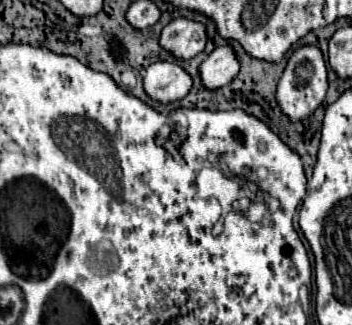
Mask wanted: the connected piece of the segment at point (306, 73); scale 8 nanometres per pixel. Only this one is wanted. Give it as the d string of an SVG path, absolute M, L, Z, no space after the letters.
M316 44L310 46L300 46L292 52L292 56L286 62L284 74L278 82L278 90L276 90L276 100L282 108L282 112L290 118L290 120L304 120L308 118L324 100L326 96L326 88L328 88L328 80L326 80L326 62L322 56L322 50Z

